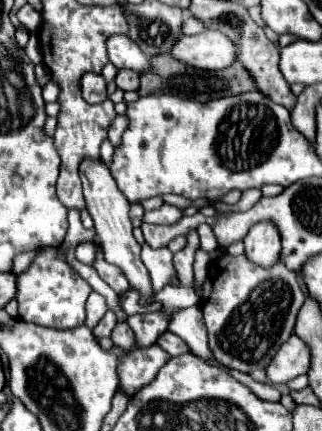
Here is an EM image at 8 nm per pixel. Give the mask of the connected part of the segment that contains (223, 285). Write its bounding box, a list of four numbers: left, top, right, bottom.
[200,254,306,374]

